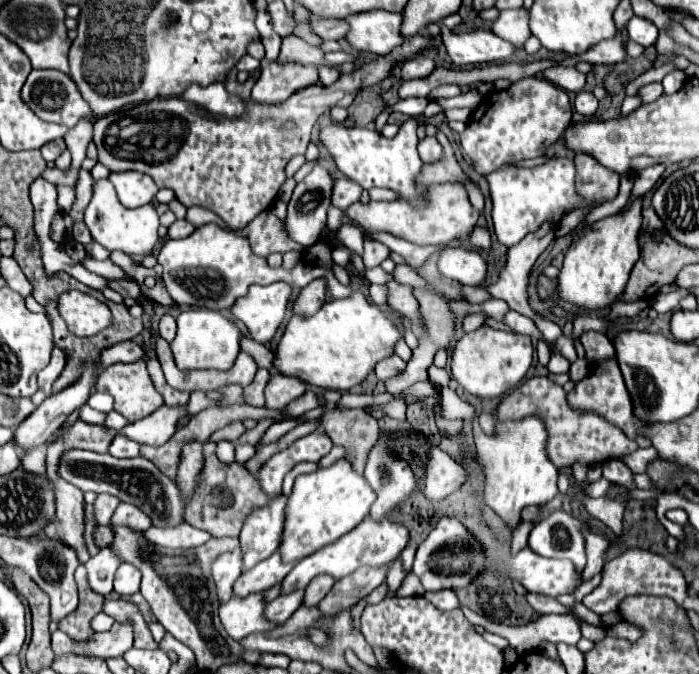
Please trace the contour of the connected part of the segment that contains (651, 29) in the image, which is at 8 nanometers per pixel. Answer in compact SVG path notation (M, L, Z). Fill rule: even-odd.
M634 16L634 18L628 22L628 36L630 36L630 40L642 44L644 48L656 44L658 34L660 34L658 28L656 28L650 20L644 20L644 18L640 18L640 16Z

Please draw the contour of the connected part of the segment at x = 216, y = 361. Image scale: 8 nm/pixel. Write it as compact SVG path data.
M184 310L178 316L178 332L170 342L174 362L180 370L230 370L240 352L240 330L232 320L214 310Z

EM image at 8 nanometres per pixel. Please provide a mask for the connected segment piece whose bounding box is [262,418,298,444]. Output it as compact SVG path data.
M294 418L294 420L284 420L284 422L276 422L276 424L272 424L272 426L268 428L268 432L264 434L262 444L276 442L280 436L284 436L286 432L290 432L290 430L292 430L292 428L296 428L296 426L298 426L298 418Z

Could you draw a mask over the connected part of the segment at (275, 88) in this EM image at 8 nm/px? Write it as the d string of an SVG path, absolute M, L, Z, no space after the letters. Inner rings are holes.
M278 60L262 62L262 76L252 88L252 98L256 102L284 102L296 90L306 88L318 82L318 68L316 66L302 66L302 64L280 64Z

